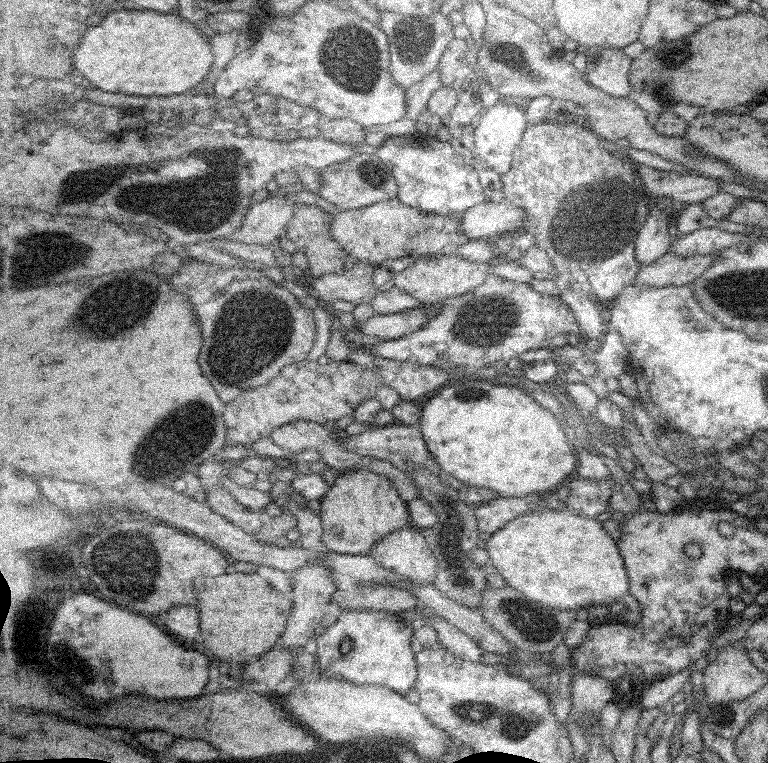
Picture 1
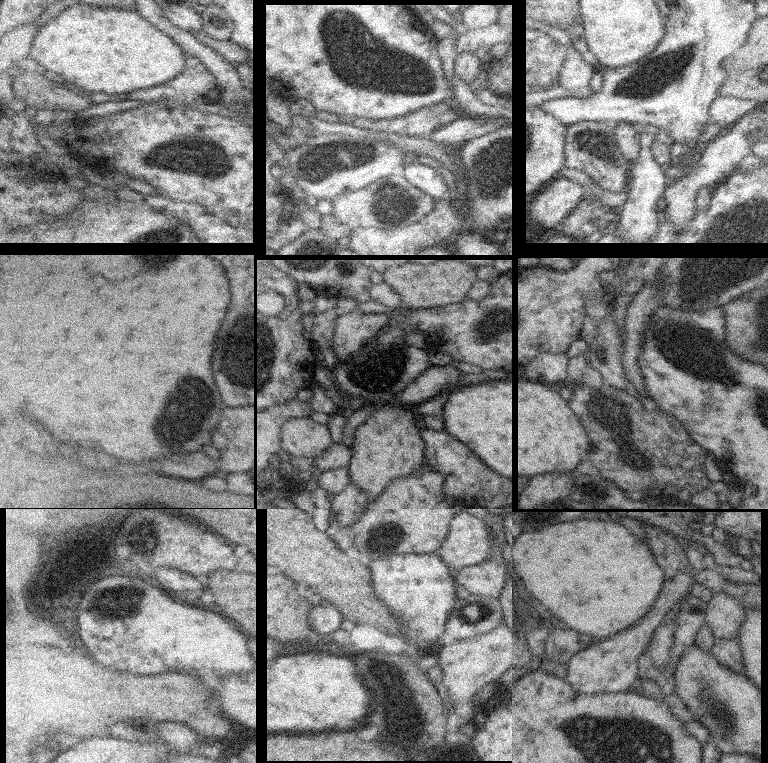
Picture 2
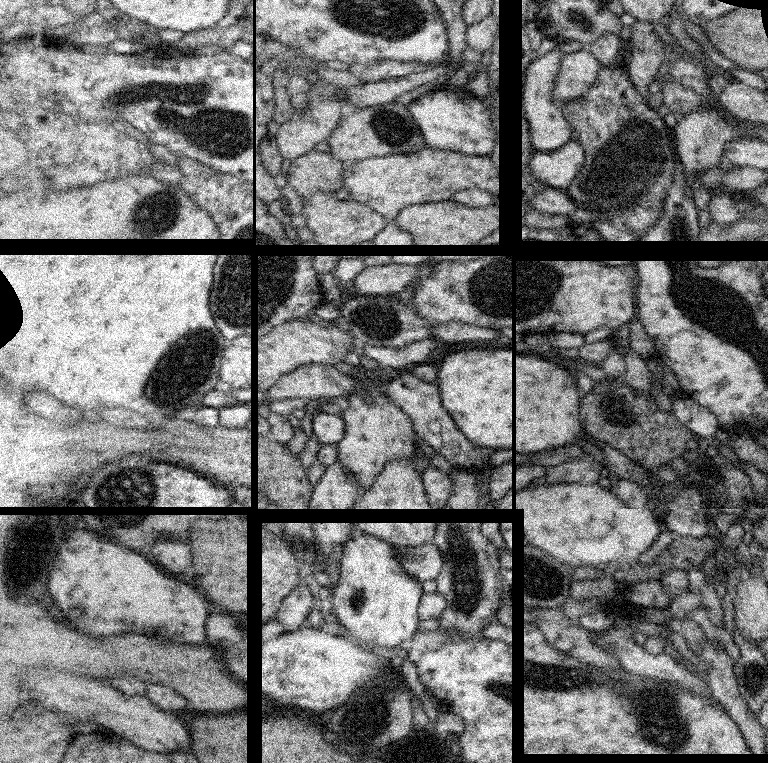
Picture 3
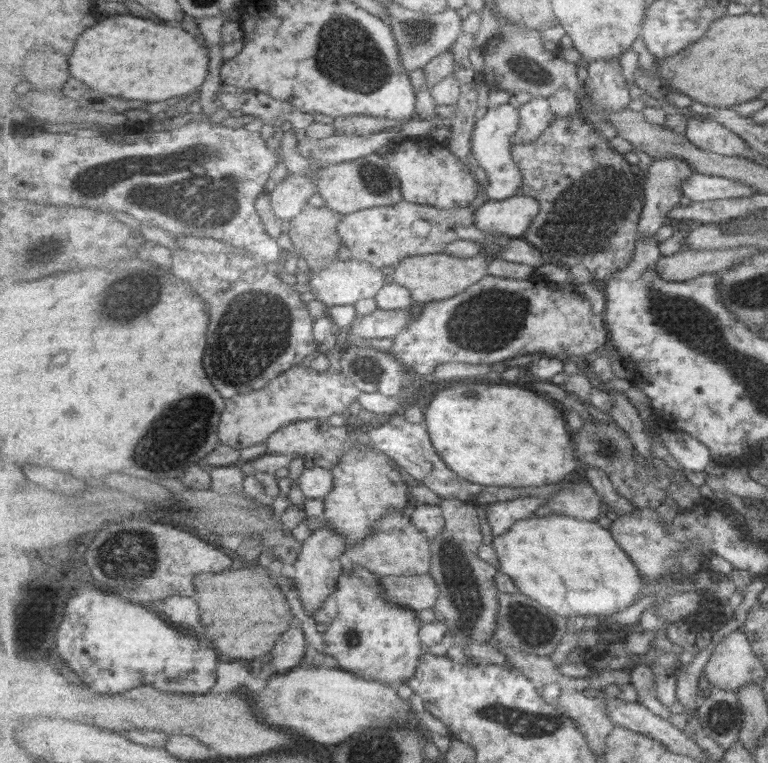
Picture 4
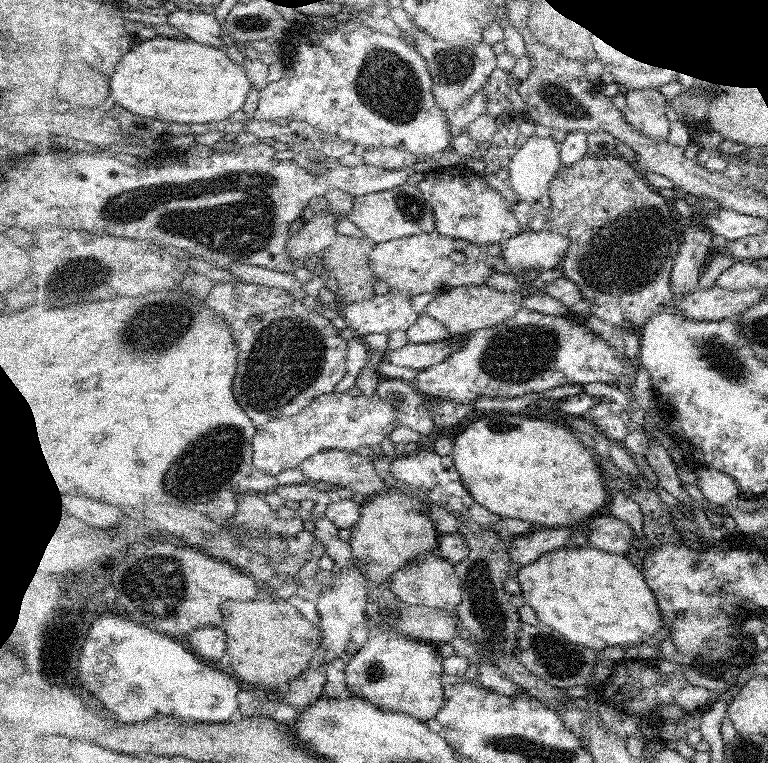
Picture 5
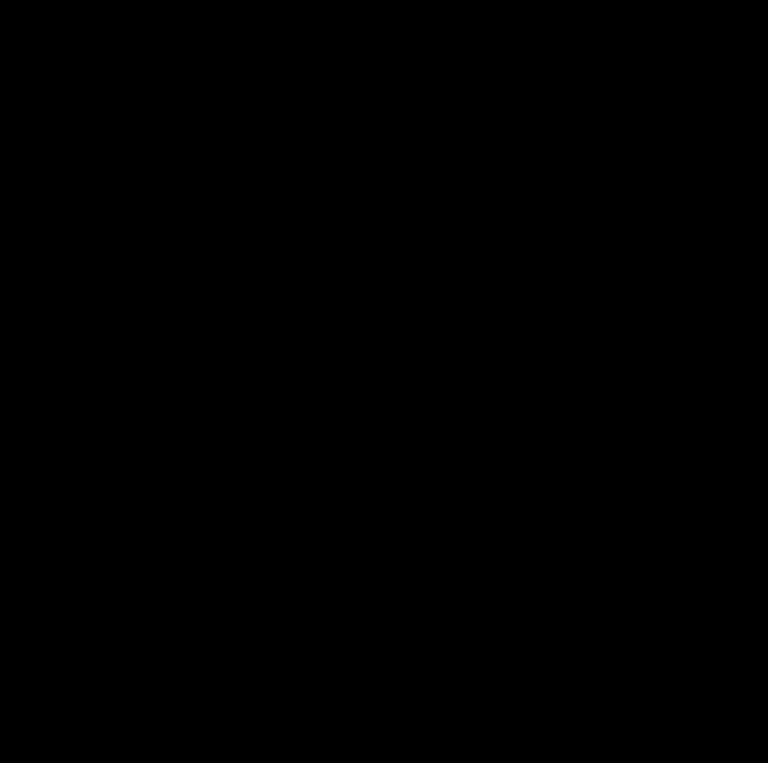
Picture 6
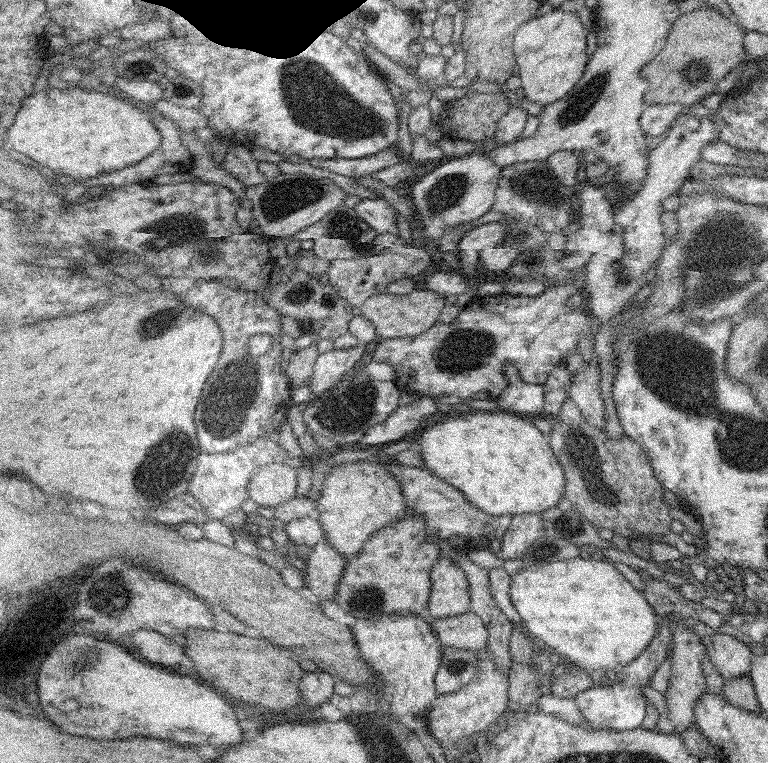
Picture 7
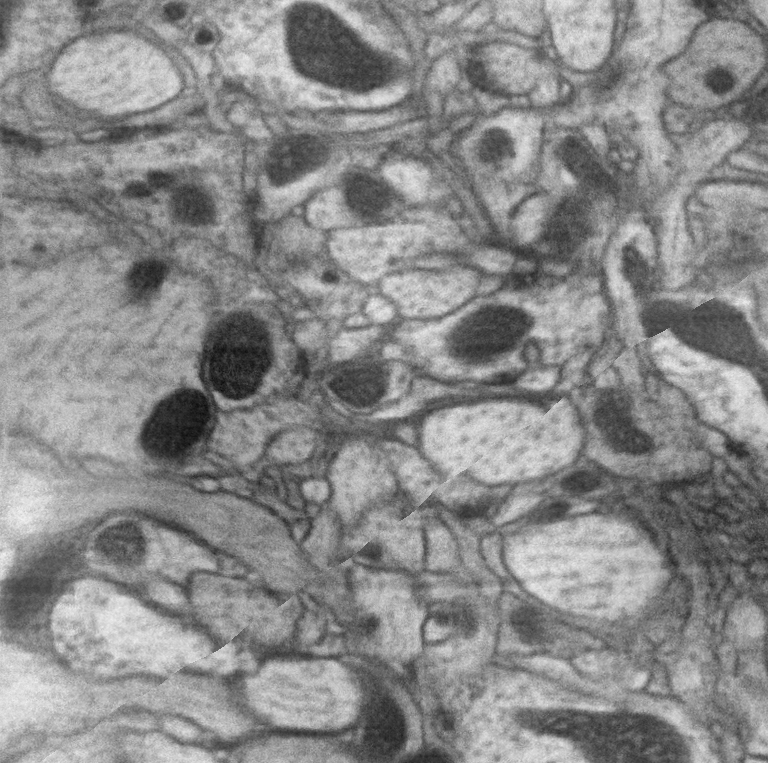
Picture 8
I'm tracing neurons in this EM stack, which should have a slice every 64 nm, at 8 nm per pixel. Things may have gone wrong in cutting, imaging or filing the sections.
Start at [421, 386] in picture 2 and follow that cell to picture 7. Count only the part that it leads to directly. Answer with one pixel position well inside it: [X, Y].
[407, 418]

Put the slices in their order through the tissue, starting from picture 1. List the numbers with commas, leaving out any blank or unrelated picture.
1, 5, 4, 3, 8, 7, 2

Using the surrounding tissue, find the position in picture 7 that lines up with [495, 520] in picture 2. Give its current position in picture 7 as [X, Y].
[481, 568]

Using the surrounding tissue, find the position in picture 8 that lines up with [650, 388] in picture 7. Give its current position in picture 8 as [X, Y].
[688, 343]

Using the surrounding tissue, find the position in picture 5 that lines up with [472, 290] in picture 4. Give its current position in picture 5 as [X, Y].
[505, 322]

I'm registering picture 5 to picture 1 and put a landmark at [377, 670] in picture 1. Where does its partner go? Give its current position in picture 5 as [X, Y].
[402, 700]

